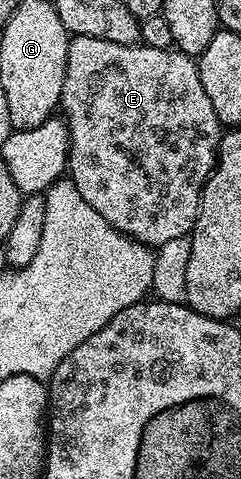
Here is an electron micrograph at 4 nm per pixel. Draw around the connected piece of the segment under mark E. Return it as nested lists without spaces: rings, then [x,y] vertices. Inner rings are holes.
[[[89,35],[72,36],[67,42],[67,74],[63,84],[61,113],[67,122],[67,134],[71,140],[71,152],[67,154],[69,180],[81,191],[81,199],[105,219],[118,233],[139,241],[142,245],[158,247],[167,245],[169,239],[181,239],[188,236],[195,227],[199,214],[199,204],[203,194],[203,184],[208,175],[215,169],[215,155],[219,151],[221,126],[217,119],[217,111],[213,111],[213,103],[209,103],[209,95],[205,95],[205,87],[201,87],[201,75],[196,58],[186,53],[170,49],[148,49],[146,45],[122,45],[109,39],[93,39]]]

